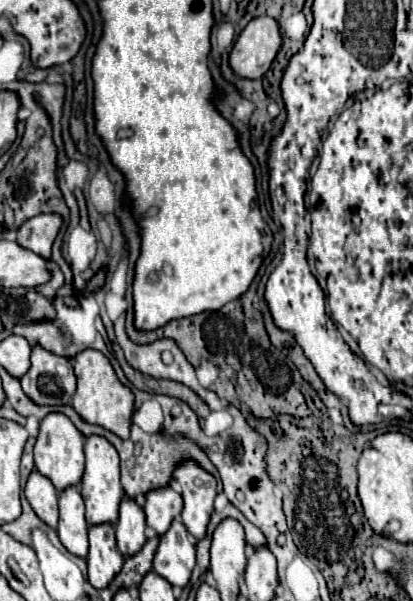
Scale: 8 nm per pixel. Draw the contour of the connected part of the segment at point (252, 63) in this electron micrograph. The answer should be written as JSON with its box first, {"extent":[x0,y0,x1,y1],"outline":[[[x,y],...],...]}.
{"extent":[229,17,281,79],"outline":[[[255,17],[239,33],[229,53],[229,67],[243,79],[259,79],[271,67],[281,47],[279,25],[273,17]]]}

